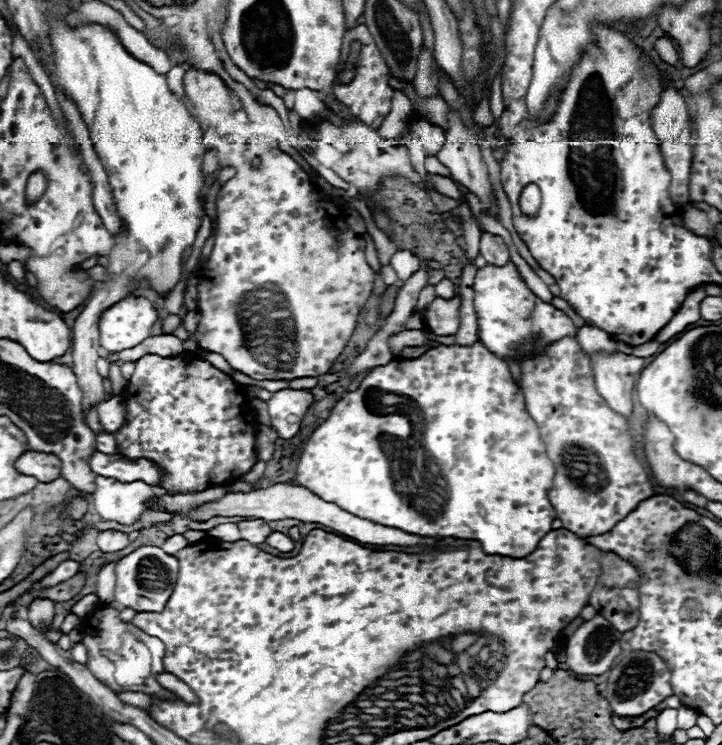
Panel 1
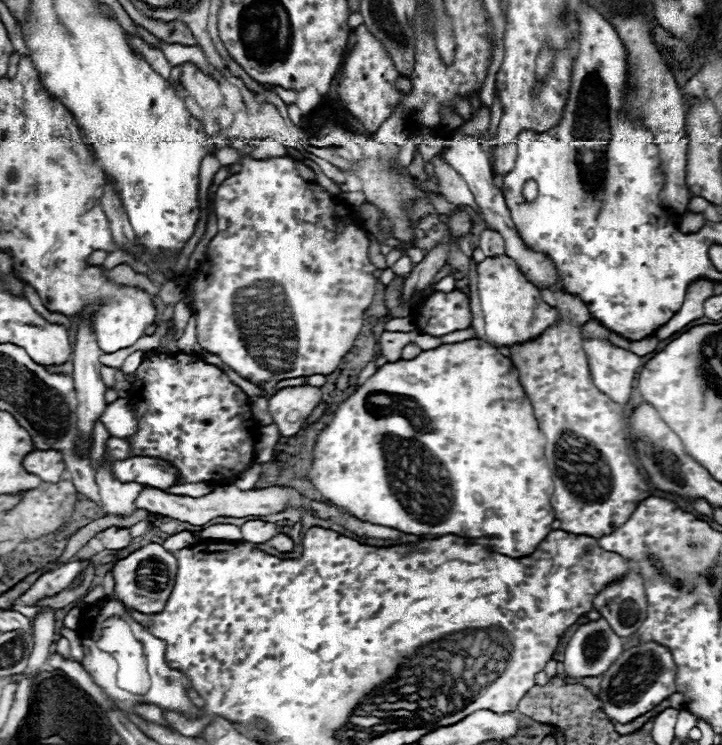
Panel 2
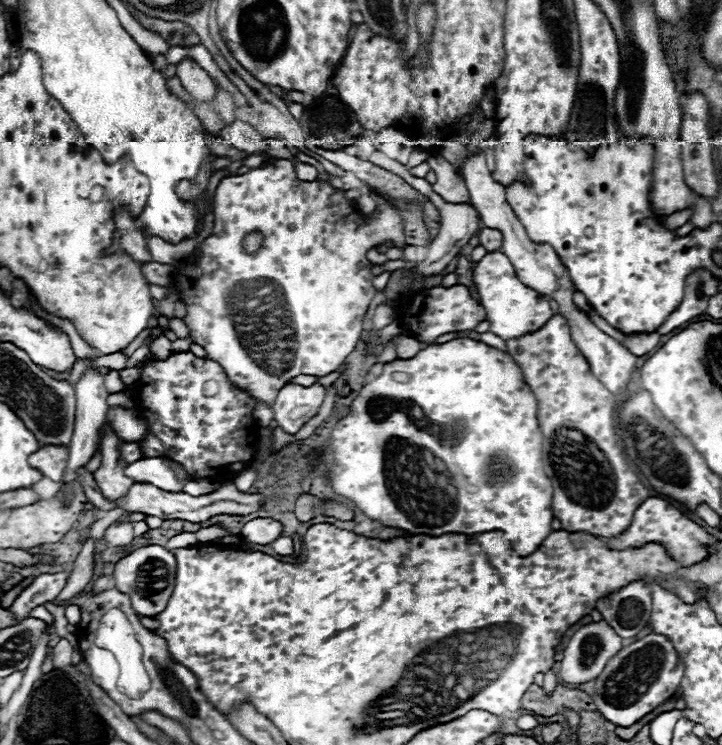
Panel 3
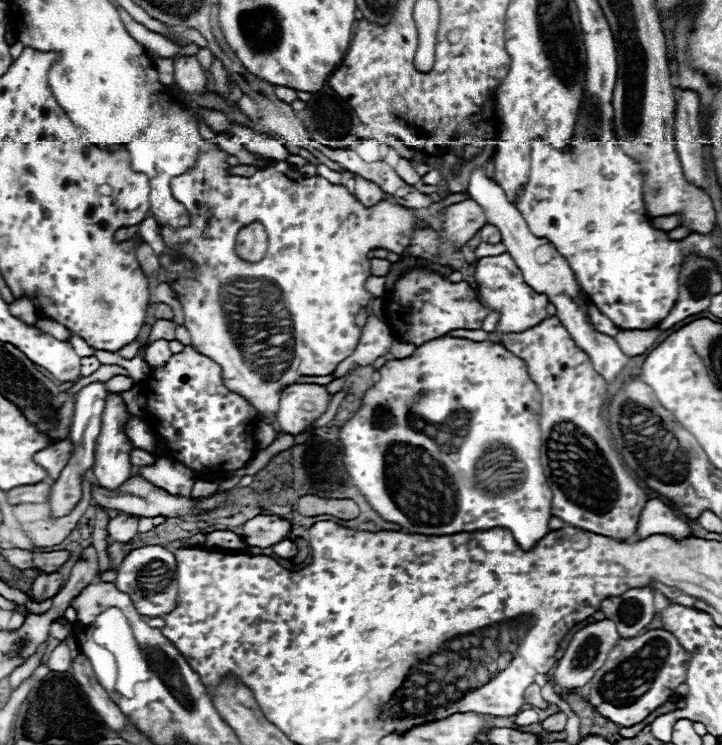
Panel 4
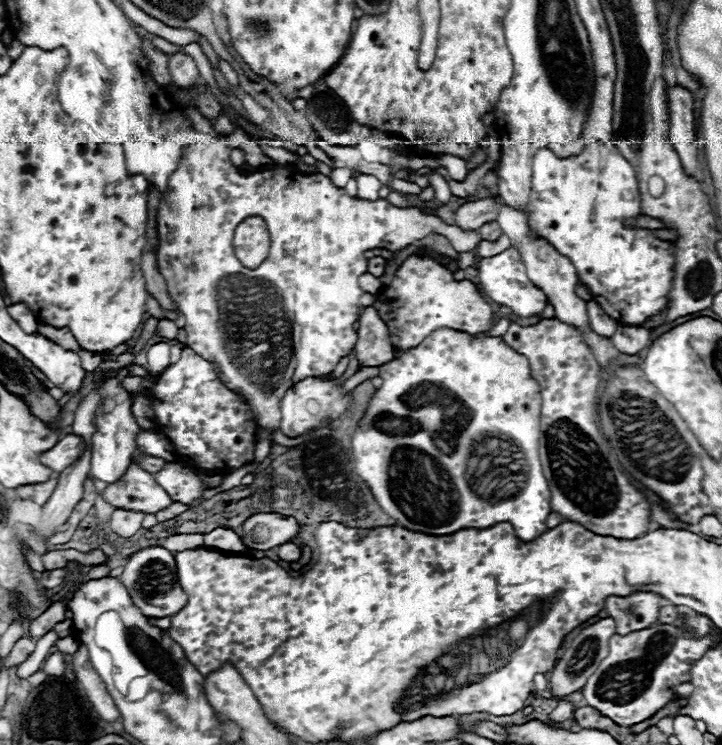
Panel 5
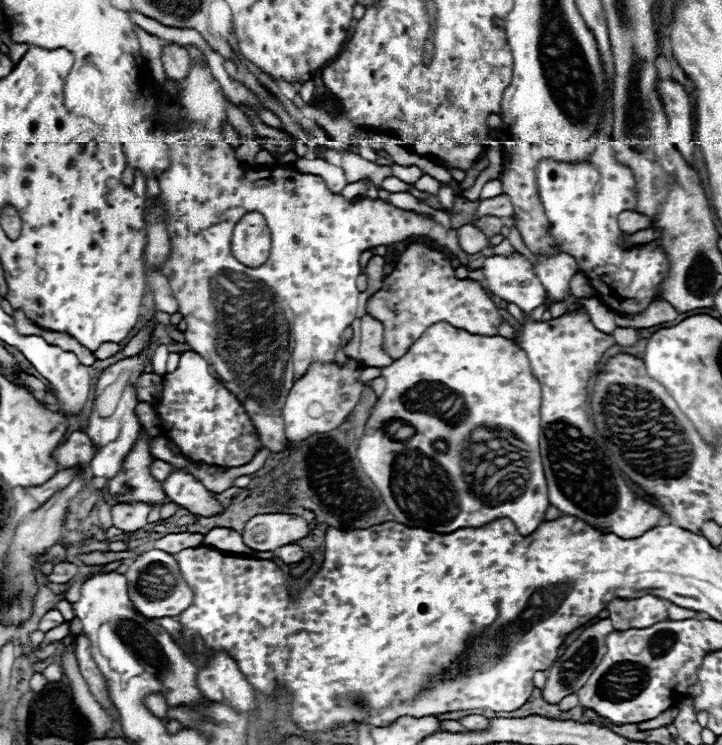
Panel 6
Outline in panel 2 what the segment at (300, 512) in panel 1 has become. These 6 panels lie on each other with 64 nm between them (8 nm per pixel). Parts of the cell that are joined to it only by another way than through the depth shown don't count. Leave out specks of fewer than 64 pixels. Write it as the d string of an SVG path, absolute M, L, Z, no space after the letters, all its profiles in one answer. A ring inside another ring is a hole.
M226 484L226 486L218 486L214 492L200 496L200 498L192 498L192 496L176 496L176 494L166 494L162 490L156 490L152 486L144 486L142 492L136 496L136 508L146 510L150 514L158 514L164 518L176 518L182 522L190 522L194 526L204 526L208 520L216 518L216 516L232 516L232 518L244 518L244 516L266 516L266 514L274 514L274 512L282 512L286 506L296 506L300 512L314 512L320 518L332 518L336 522L340 522L342 526L354 530L360 536L374 536L374 538L398 538L400 532L388 528L388 526L378 526L378 524L370 524L370 522L360 522L356 518L352 518L350 514L340 512L336 506L324 506L320 502L312 502L304 496L300 496L296 490L288 490L288 488L264 488L264 490L238 490L234 484Z

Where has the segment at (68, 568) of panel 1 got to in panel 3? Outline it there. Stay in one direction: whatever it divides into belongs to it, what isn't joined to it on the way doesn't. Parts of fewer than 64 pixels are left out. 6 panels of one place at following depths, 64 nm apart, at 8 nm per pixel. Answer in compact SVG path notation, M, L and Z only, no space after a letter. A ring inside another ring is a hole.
M58 572L58 574L40 574L34 578L34 582L22 590L22 594L14 600L14 604L8 608L18 620L24 620L30 616L32 608L44 604L44 602L54 602L54 598L60 594L60 590L66 586L68 574Z

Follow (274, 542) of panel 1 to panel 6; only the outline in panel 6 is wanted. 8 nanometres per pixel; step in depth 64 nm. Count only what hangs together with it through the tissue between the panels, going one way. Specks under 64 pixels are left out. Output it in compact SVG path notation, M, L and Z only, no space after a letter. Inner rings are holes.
M286 544L276 550L276 556L286 564L298 564L304 560L304 550L298 544Z

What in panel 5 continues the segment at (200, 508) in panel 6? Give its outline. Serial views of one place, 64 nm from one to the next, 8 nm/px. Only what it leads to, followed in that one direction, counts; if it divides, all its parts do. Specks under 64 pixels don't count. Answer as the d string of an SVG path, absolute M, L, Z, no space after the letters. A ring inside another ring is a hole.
M166 462L160 474L154 474L156 482L168 492L174 502L194 504L202 498L202 482L196 470L182 462Z

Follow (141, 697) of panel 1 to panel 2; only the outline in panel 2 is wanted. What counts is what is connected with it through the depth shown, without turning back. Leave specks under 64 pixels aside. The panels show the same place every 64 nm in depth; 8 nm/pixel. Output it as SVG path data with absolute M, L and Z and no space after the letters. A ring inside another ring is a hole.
M140 704L140 706L136 706L136 714L142 716L144 720L148 720L148 722L156 722L160 726L168 726L168 722L164 718L164 712L158 706L144 706L144 704Z

